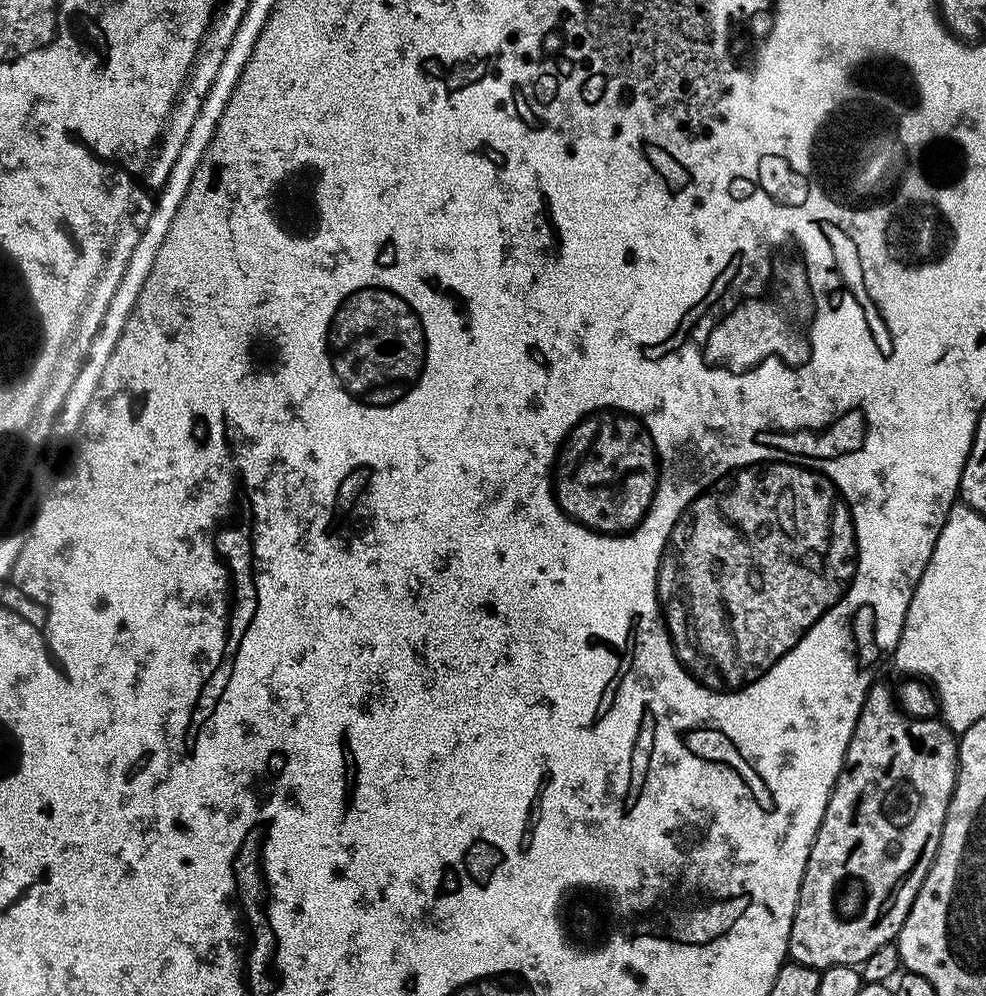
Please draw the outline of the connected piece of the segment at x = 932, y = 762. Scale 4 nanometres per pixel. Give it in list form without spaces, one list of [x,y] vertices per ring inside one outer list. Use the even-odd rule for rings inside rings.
[[[880,680],[875,681],[868,689],[867,696],[864,699],[863,706],[860,708],[859,717],[856,719],[856,729],[854,734],[850,738],[850,746],[846,750],[844,755],[844,768],[838,774],[836,784],[832,788],[832,793],[828,799],[828,805],[826,806],[826,814],[822,818],[820,823],[820,829],[816,835],[816,841],[812,844],[810,850],[810,858],[806,862],[806,870],[804,871],[804,877],[802,878],[802,886],[800,887],[800,897],[796,903],[796,913],[792,919],[792,925],[790,926],[790,934],[788,935],[788,956],[797,964],[805,964],[811,968],[817,970],[823,970],[825,968],[831,968],[833,964],[851,964],[853,966],[863,965],[866,958],[870,958],[870,954],[874,954],[874,950],[878,950],[878,946],[886,946],[893,943],[896,936],[902,930],[902,922],[906,922],[906,914],[910,914],[910,906],[914,906],[914,898],[918,894],[918,890],[922,886],[922,882],[926,878],[926,874],[930,870],[930,866],[934,862],[936,857],[936,851],[938,850],[938,842],[942,838],[942,826],[946,822],[946,810],[950,806],[952,801],[952,795],[954,794],[954,786],[956,785],[956,745],[958,743],[957,737],[948,729],[948,725],[941,722],[936,718],[925,718],[922,720],[914,720],[912,717],[907,717],[900,710],[899,705],[895,702],[895,693],[893,689],[889,688]]]

